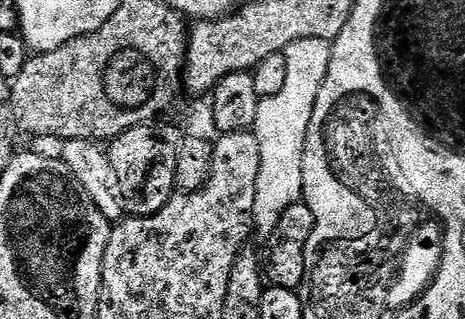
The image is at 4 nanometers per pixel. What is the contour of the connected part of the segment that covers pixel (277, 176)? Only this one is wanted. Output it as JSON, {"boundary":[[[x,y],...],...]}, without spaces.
{"boundary":[[[301,39],[286,48],[286,68],[288,77],[284,77],[284,89],[267,99],[259,99],[256,121],[252,128],[260,145],[260,173],[256,177],[256,197],[252,212],[252,227],[262,241],[269,240],[270,234],[276,229],[284,209],[302,199],[302,158],[306,148],[308,129],[312,121],[312,113],[316,105],[316,97],[320,93],[322,83],[330,68],[330,53],[332,47],[325,39]]]}

